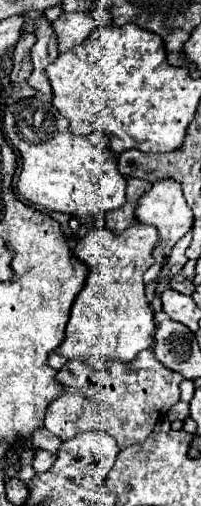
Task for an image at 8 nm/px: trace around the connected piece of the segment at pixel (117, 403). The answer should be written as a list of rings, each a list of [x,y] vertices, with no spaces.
[[[149,348],[133,364],[107,364],[101,372],[93,372],[85,364],[71,360],[55,374],[55,380],[65,390],[51,400],[43,426],[63,442],[81,432],[103,430],[125,450],[143,442],[153,432],[155,422],[179,402],[179,382],[183,376],[157,362]]]

